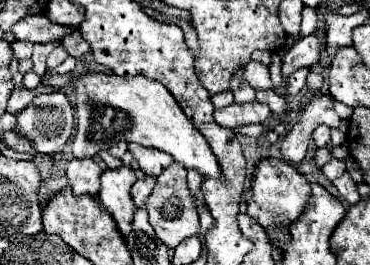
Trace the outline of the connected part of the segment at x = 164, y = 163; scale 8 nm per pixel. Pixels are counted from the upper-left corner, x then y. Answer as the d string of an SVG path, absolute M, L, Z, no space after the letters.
M130 143L128 145L128 151L134 155L134 159L140 163L140 169L146 173L146 175L154 175L158 177L158 173L162 173L168 165L174 163L174 159L158 149L148 149L148 147L142 147L142 145L134 145Z

